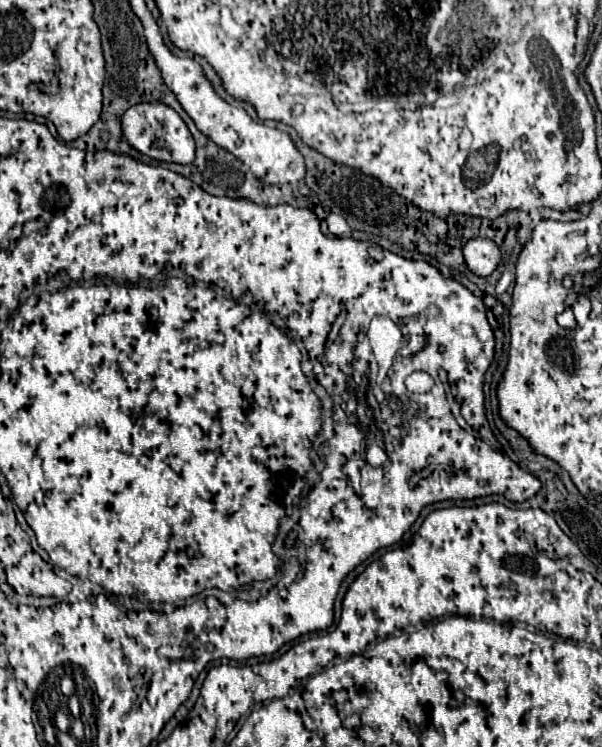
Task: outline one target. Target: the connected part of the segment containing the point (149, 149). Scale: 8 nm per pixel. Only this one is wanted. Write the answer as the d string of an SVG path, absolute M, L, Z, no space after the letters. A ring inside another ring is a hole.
M138 104L126 110L122 116L122 134L126 142L136 148L140 154L146 154L158 162L174 162L174 164L192 164L194 162L194 138L182 118L170 110L170 106L154 104Z

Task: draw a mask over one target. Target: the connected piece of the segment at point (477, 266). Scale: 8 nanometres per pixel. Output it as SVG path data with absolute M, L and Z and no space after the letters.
M474 238L464 246L464 262L472 274L490 276L500 262L500 250L486 238Z

